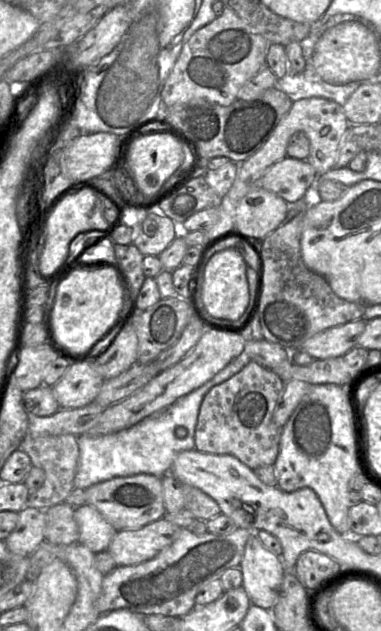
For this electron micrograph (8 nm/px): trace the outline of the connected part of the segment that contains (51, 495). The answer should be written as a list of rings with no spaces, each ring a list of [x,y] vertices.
[[[27,434],[19,449],[30,457],[32,466],[41,468],[45,472],[44,483],[35,493],[30,494],[26,506],[46,510],[64,502],[74,489],[74,478],[79,460],[77,436],[73,434],[30,436]]]

